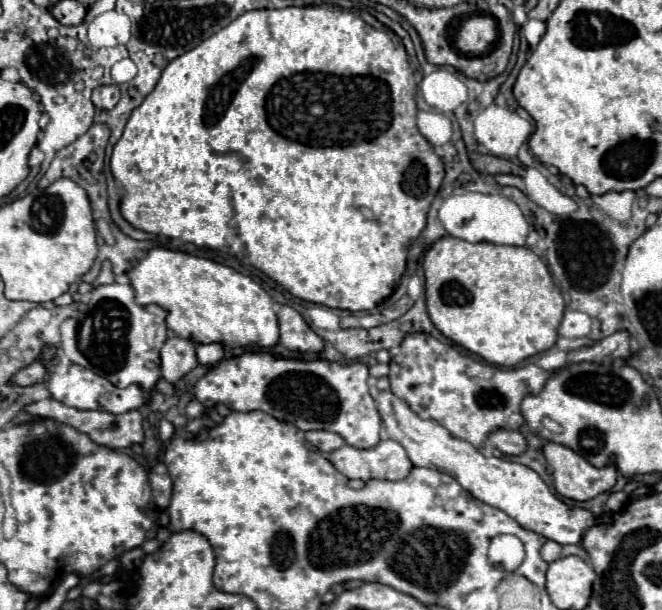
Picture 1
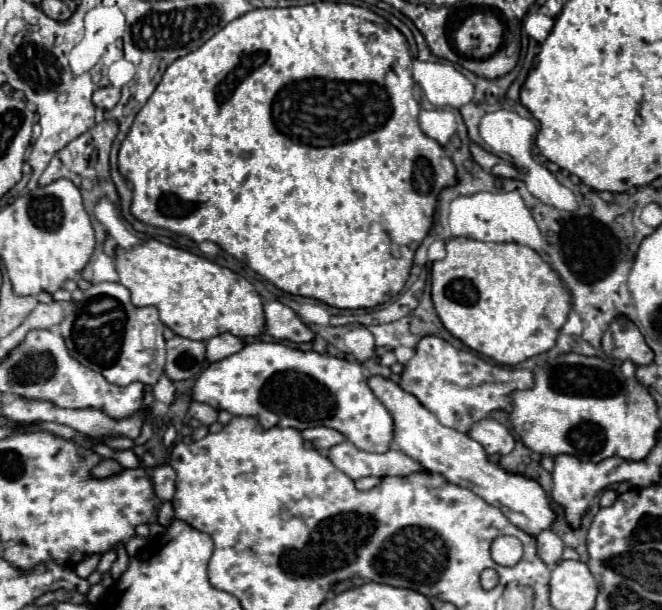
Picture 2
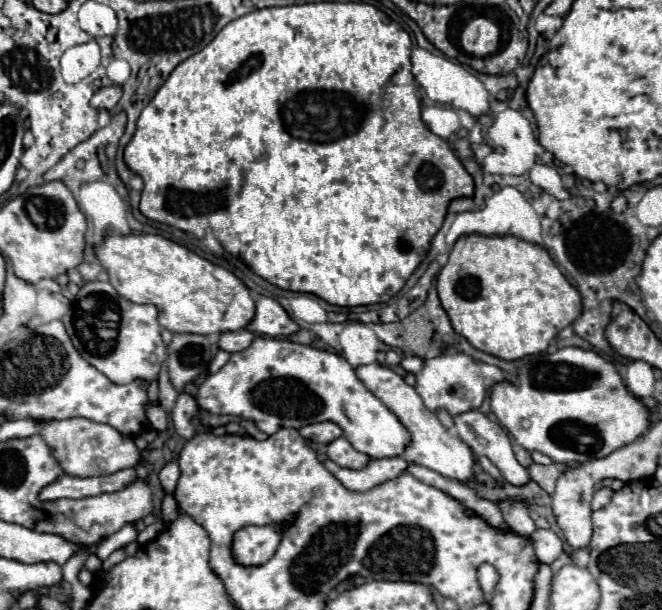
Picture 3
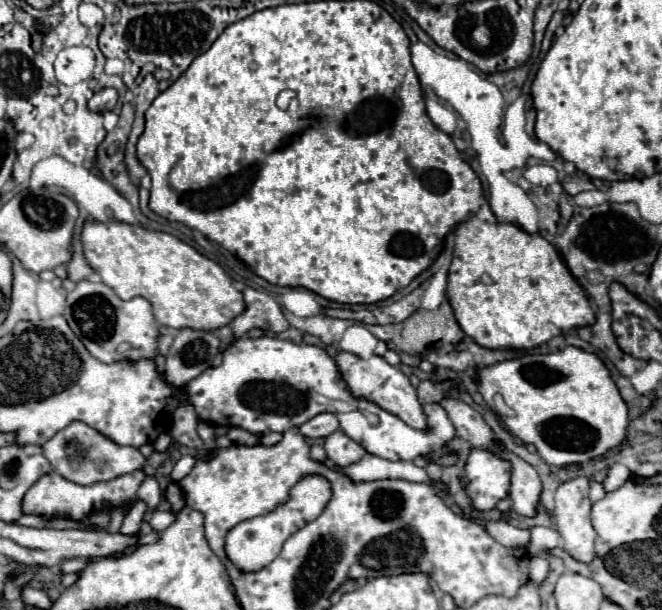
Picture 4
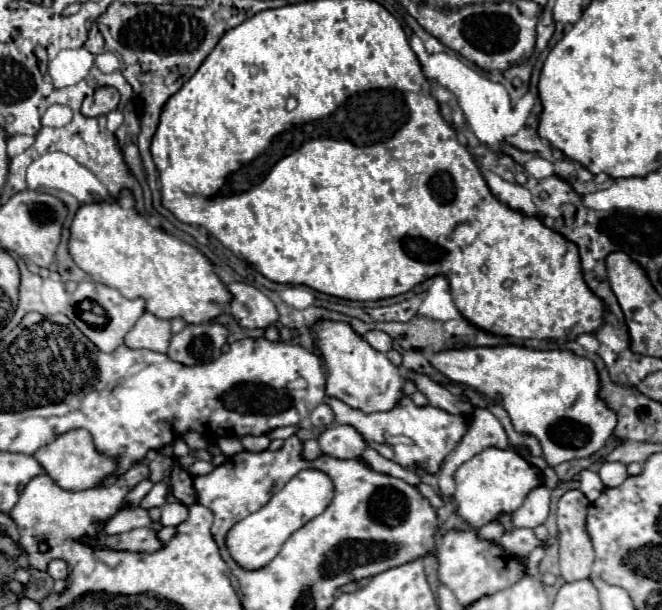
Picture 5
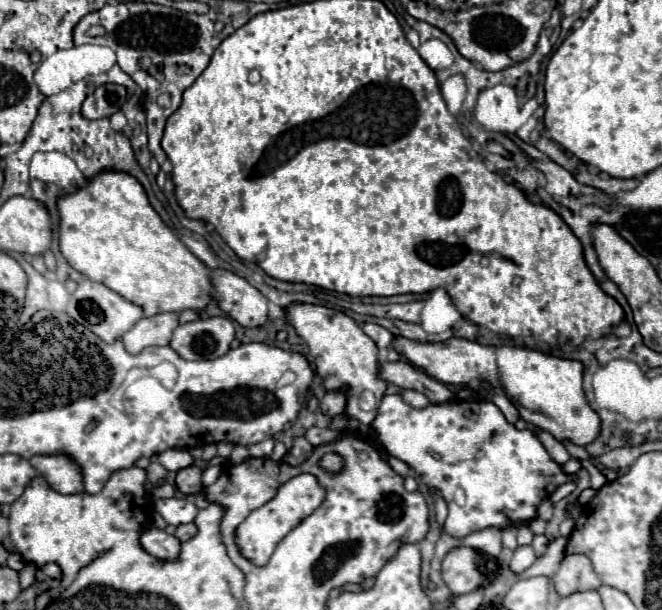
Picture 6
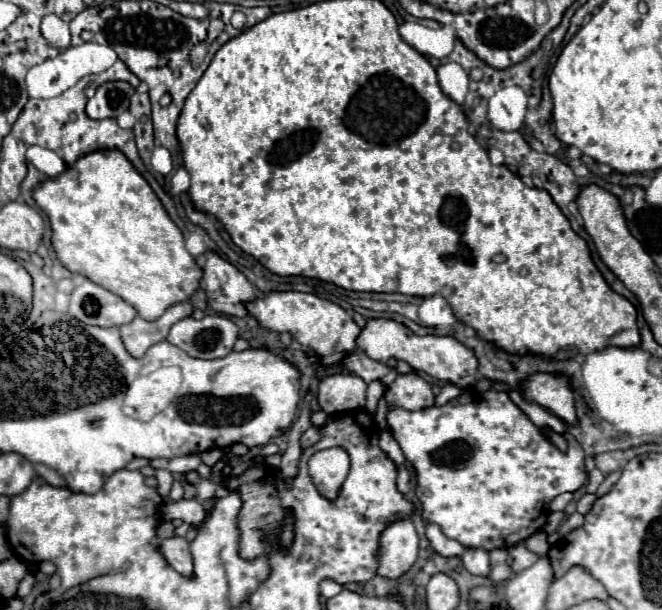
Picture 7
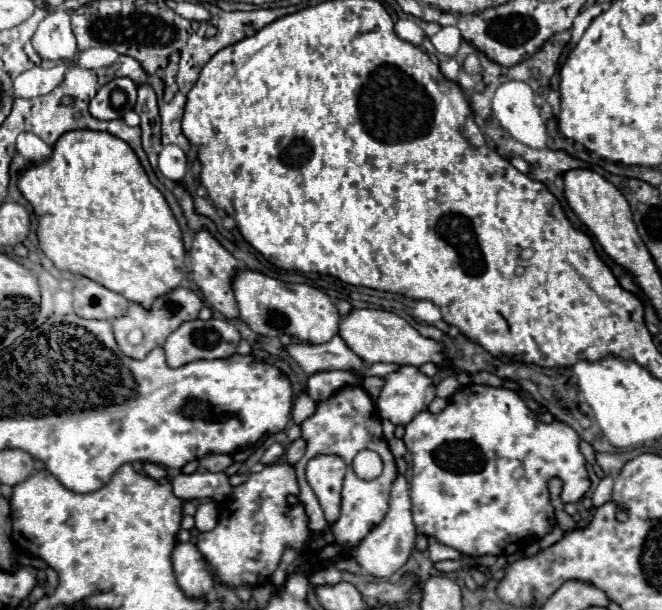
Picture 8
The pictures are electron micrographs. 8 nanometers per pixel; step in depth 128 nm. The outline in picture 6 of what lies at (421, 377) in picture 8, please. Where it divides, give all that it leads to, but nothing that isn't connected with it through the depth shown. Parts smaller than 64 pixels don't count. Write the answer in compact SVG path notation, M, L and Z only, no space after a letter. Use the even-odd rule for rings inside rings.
M402 390L400 398L404 398L404 402L408 402L408 406L412 406L412 408L424 408L430 404L428 398L416 390Z

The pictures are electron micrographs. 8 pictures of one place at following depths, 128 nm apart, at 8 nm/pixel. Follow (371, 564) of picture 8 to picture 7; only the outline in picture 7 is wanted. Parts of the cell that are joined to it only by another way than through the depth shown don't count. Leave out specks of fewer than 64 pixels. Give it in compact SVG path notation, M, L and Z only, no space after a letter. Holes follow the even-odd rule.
M410 518L392 522L380 532L378 550L378 574L386 578L398 578L418 558L418 534Z

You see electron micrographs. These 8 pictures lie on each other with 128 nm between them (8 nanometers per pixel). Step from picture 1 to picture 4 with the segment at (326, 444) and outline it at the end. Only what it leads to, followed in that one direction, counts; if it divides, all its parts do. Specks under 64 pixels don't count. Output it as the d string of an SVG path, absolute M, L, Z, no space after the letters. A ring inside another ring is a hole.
M322 412L322 414L316 414L314 418L310 418L308 422L304 422L300 426L300 432L302 432L302 436L308 436L308 438L326 438L332 432L336 432L338 428L340 428L338 418L332 412Z

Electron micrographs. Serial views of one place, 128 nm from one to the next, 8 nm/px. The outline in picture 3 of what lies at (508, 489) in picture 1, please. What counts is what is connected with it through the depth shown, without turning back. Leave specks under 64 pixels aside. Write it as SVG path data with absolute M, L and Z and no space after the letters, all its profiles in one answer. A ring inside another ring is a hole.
M378 362L368 364L368 366L358 366L356 368L356 376L360 378L360 382L376 396L382 400L382 404L392 410L398 420L408 428L408 432L412 434L412 442L404 452L404 460L408 460L410 464L420 464L426 466L450 480L458 480L458 482L468 482L472 480L472 450L470 446L460 440L458 436L450 434L450 430L446 430L438 416L434 412L430 412L422 398L418 396L418 392L414 390L414 386L406 384L406 380L402 376L398 376L394 370L380 366ZM508 500L508 502L502 502L498 506L500 506L504 520L508 522L508 526L514 534L524 534L524 538L528 538L536 530L536 524L528 516L528 506L524 502L510 502Z

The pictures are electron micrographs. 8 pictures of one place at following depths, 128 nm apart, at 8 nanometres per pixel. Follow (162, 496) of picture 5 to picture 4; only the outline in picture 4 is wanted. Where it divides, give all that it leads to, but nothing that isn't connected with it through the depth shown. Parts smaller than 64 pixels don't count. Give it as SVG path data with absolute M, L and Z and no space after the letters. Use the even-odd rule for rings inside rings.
M138 500L138 502L132 506L132 510L128 512L128 516L124 518L124 524L122 524L120 532L122 532L122 534L138 534L138 528L140 528L140 524L142 524L144 512L146 512L146 502Z

